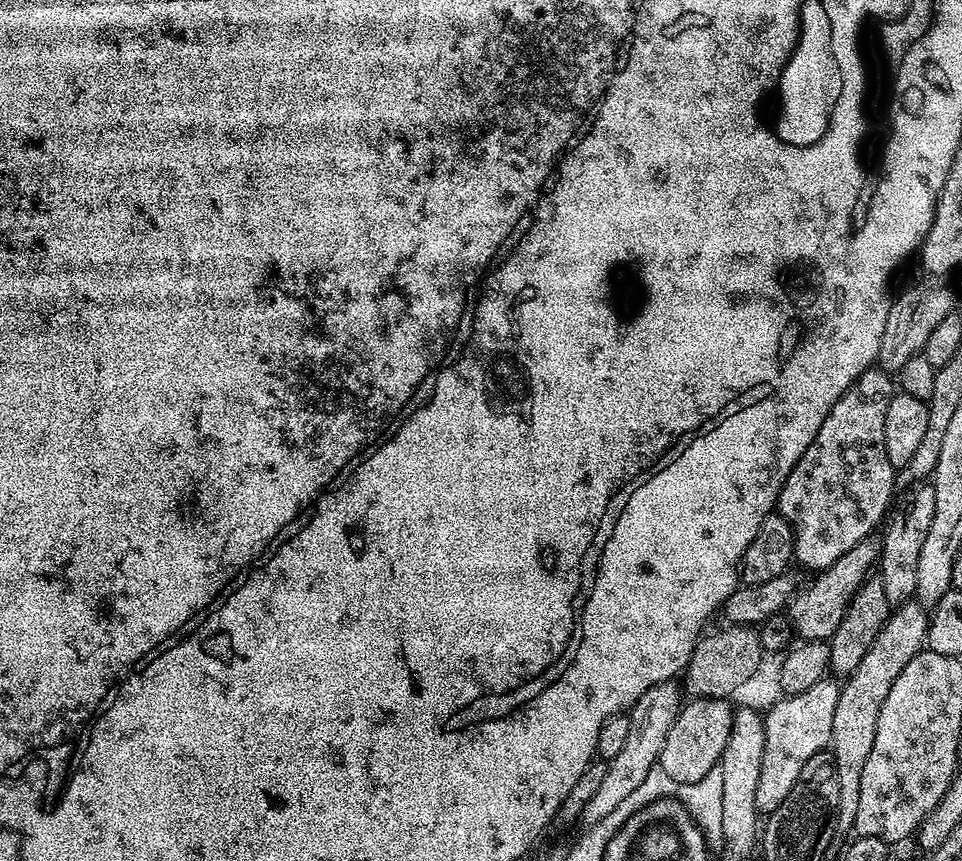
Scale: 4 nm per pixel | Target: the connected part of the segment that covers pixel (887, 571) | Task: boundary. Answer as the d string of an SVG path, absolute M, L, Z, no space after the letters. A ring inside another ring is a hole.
M917 483L905 492L908 493L900 504L900 512L891 513L887 521L888 529L886 524L880 542L878 578L882 582L882 590L886 590L889 605L892 606L907 604L915 597L918 586L918 558L922 554L926 534L930 534L930 522L934 522L934 490L931 483Z

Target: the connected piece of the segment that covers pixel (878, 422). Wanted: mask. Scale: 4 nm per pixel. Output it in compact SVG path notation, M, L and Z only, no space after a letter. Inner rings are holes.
M873 366L850 385L848 392L842 394L838 402L834 402L830 414L826 414L822 430L818 430L806 454L802 454L794 470L790 470L780 491L778 512L784 521L792 526L795 563L809 568L812 574L819 574L825 568L834 566L834 562L850 550L854 550L854 546L858 546L860 540L873 535L889 515L888 503L892 500L892 483L897 483L898 476L886 458L886 406L890 397L894 395L893 381L891 384L888 380L891 380L889 373Z

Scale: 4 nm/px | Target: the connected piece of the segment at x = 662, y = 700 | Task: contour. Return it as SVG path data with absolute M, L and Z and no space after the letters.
M667 680L658 686L650 686L642 698L632 705L630 715L630 735L622 745L622 754L618 758L607 761L608 773L602 781L602 786L595 791L588 805L585 806L583 819L588 822L601 820L614 806L619 806L643 782L646 774L657 767L662 746L666 746L666 734L670 734L670 726L674 726L674 718L679 714L682 707L682 688L679 683Z

